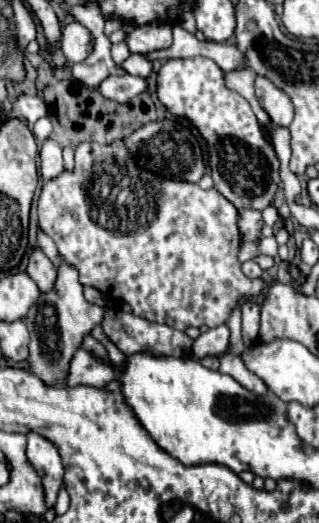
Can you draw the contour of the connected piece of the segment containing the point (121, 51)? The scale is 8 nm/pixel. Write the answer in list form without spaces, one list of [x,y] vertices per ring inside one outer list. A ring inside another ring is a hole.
[[[121,41],[121,43],[117,43],[117,45],[111,47],[111,57],[113,57],[113,61],[119,63],[119,65],[121,65],[129,55],[131,55],[131,51],[129,51],[129,47],[125,45],[125,41]]]

